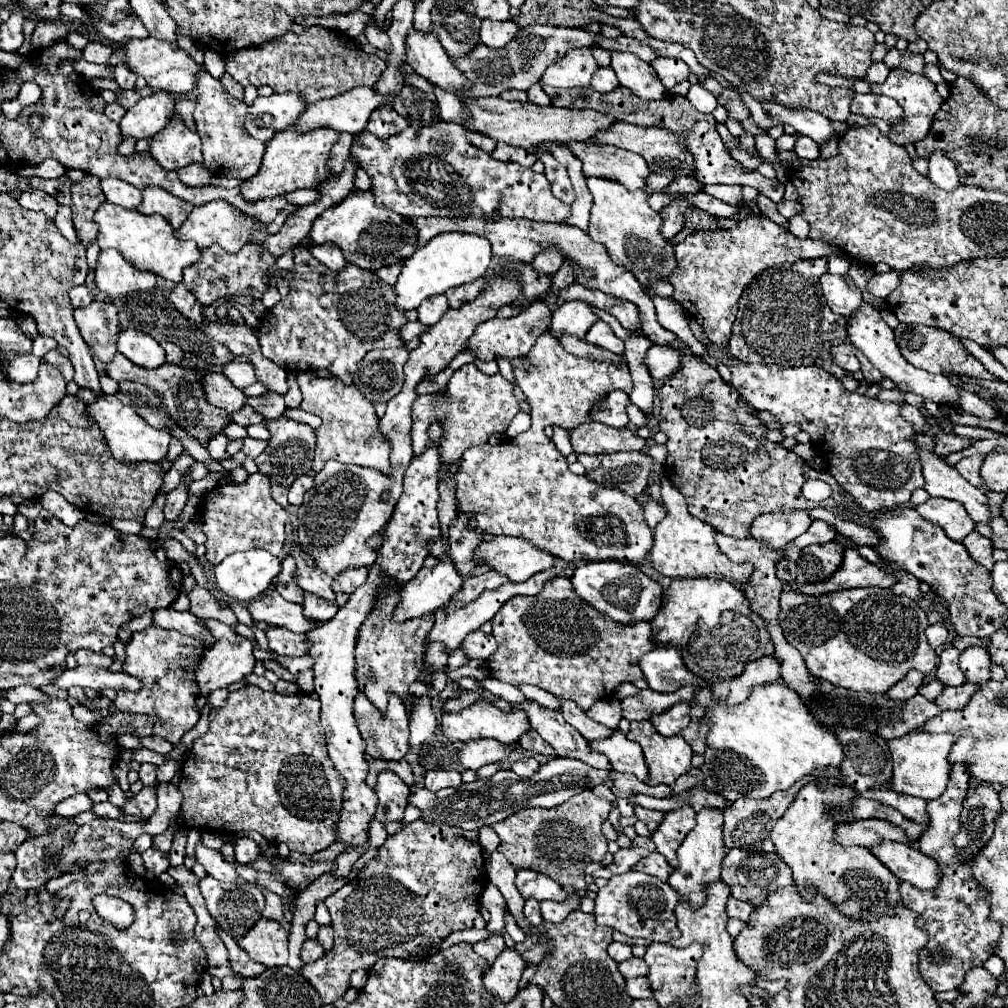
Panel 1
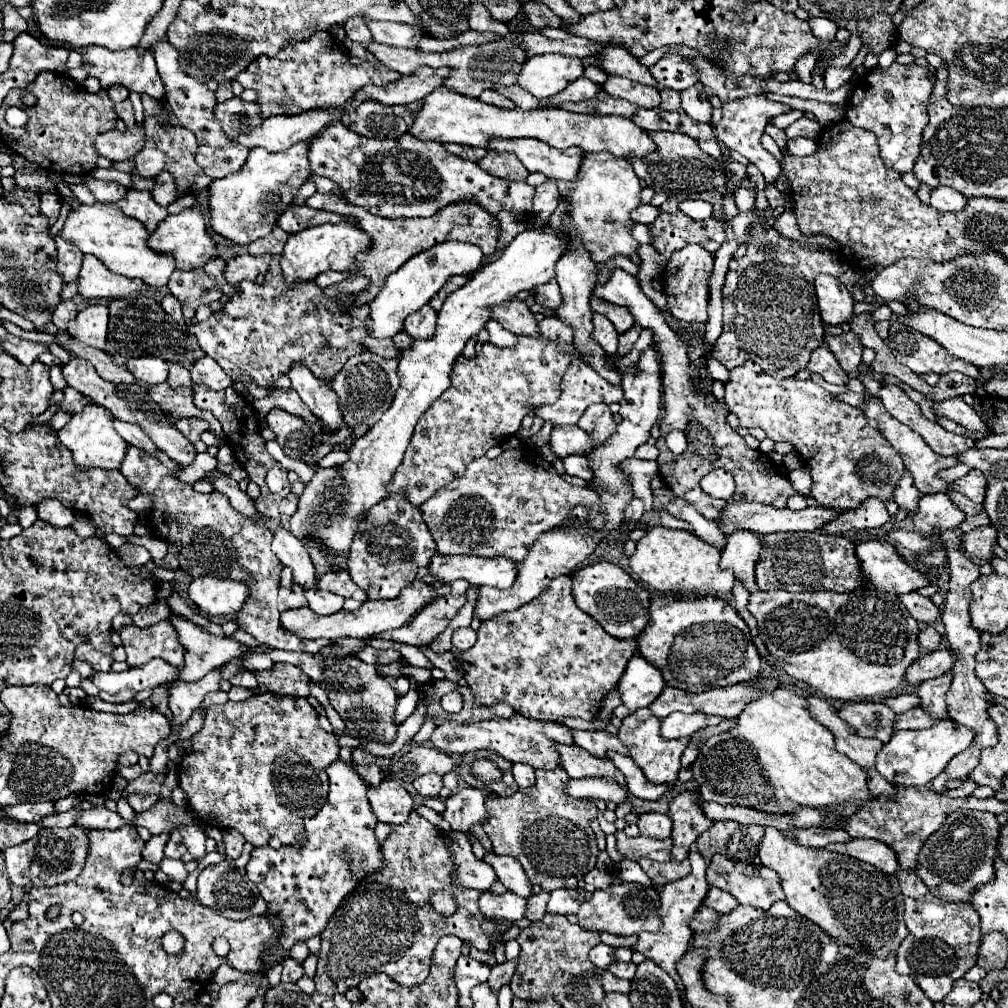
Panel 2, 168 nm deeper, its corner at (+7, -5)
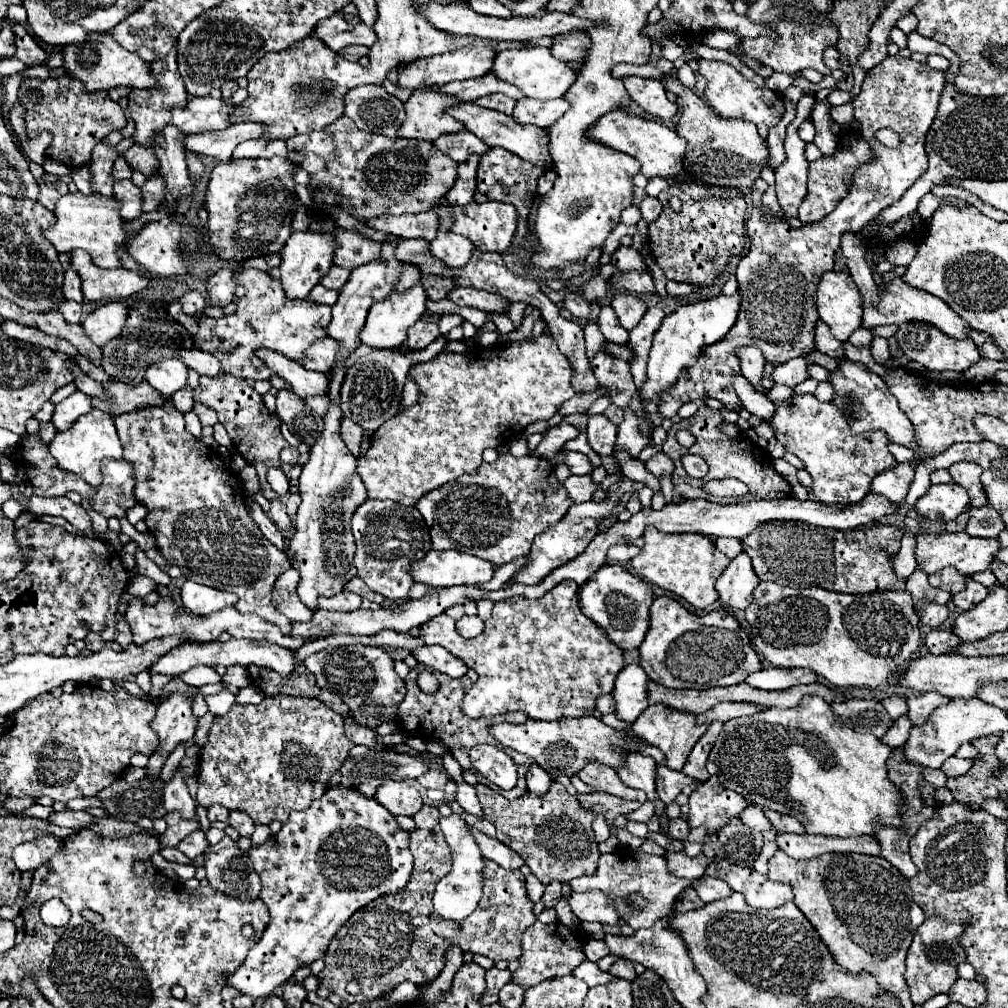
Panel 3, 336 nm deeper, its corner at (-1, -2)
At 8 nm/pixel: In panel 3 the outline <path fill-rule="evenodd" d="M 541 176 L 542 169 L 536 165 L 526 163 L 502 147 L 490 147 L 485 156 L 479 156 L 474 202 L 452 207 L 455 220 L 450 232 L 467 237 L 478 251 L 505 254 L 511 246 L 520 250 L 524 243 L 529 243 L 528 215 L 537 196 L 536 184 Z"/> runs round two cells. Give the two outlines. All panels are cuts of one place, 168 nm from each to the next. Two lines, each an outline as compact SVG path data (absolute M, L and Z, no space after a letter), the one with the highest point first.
M490 147L489 152L485 156L479 156L479 164L476 175L476 190L474 194L474 202L484 203L487 201L497 201L499 203L508 203L517 209L518 224L514 238L511 242L512 248L520 250L524 243L529 243L530 230L528 228L528 220L530 210L537 196L536 184L542 176L542 169L538 169L536 165L530 165L523 161L518 155L502 149L502 147Z
M497 201L471 202L467 203L466 206L453 206L451 213L455 220L450 232L467 237L474 245L475 250L499 254L510 251L509 248L518 224L517 209L514 206Z

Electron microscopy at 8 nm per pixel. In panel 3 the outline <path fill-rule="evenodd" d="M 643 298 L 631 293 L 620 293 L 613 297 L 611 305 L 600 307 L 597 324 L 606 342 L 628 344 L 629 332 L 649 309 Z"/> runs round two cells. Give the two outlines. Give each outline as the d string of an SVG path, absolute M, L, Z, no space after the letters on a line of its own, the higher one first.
M620 293L612 299L612 309L616 312L622 327L627 329L628 332L638 325L646 310L649 309L643 298L631 293Z
M611 305L600 307L597 316L597 324L606 342L612 342L615 345L626 345L629 340L629 332L622 327L618 316Z

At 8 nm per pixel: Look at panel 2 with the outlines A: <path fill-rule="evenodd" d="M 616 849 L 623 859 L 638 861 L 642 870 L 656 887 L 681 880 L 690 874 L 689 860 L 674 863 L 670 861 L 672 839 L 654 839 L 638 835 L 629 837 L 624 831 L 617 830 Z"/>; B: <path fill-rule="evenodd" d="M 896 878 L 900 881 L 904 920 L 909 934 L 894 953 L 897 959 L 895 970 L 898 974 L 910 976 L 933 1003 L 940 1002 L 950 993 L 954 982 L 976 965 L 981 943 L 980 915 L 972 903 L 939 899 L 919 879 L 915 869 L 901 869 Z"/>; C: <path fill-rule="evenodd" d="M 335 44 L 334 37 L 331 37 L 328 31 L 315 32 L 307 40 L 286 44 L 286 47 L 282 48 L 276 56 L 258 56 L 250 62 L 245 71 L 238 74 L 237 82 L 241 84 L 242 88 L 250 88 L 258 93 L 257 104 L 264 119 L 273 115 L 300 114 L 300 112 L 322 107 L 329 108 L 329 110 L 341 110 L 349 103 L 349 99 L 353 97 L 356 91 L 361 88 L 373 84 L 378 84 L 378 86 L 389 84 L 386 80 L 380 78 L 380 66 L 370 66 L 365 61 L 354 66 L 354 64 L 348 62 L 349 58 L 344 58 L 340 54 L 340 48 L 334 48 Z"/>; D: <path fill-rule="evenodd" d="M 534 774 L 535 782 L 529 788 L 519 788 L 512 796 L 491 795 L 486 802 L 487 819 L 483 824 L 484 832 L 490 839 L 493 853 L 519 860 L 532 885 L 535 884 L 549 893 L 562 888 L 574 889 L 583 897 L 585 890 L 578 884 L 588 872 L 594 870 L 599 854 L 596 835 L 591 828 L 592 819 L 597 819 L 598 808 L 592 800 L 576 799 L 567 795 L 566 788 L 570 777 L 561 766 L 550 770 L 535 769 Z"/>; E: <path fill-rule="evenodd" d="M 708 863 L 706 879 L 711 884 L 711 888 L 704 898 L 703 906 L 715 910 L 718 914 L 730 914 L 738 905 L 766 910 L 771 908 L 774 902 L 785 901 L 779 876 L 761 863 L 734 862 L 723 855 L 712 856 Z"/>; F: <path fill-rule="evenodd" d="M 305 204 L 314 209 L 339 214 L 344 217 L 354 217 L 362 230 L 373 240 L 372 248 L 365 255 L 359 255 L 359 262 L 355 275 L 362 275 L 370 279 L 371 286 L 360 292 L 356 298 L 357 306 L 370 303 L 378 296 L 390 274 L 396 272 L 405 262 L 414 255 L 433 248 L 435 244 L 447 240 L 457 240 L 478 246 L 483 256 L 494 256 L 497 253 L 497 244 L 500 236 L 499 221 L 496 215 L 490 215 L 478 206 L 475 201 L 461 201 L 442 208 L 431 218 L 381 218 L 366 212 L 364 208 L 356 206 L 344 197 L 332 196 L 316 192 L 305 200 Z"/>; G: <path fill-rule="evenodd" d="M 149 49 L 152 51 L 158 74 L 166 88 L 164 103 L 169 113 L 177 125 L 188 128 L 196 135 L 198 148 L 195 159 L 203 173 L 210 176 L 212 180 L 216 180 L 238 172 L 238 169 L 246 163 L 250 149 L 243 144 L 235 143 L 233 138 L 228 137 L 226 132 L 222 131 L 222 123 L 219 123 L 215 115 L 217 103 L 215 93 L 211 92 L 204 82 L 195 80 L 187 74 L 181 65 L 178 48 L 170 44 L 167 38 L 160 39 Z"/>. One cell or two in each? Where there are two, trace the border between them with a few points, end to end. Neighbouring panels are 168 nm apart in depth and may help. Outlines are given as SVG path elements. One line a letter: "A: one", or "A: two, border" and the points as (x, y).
A: two, border (637, 860), (641, 857), (646, 857), (654, 860), (669, 861)
B: one
C: one
D: one
E: two, border (711, 887), (724, 889), (739, 904)
F: one
G: one

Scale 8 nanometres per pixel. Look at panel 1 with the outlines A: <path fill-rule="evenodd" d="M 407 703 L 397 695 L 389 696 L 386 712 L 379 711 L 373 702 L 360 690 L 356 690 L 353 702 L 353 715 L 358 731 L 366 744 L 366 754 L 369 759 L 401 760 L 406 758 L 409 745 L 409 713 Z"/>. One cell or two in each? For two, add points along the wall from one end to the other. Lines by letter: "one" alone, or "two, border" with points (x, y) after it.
A: one

